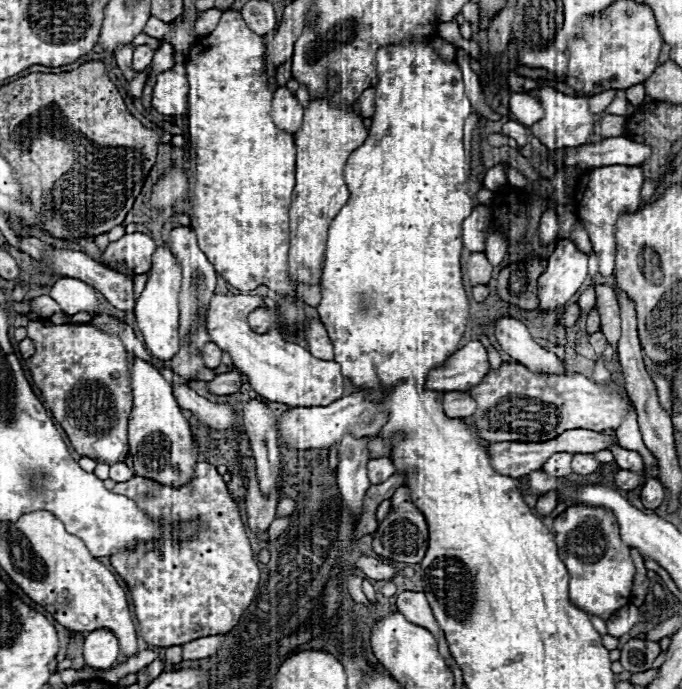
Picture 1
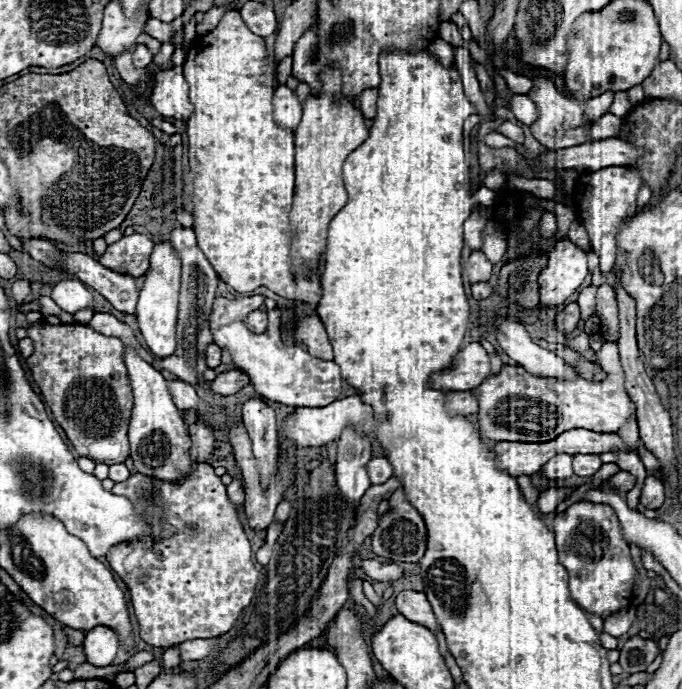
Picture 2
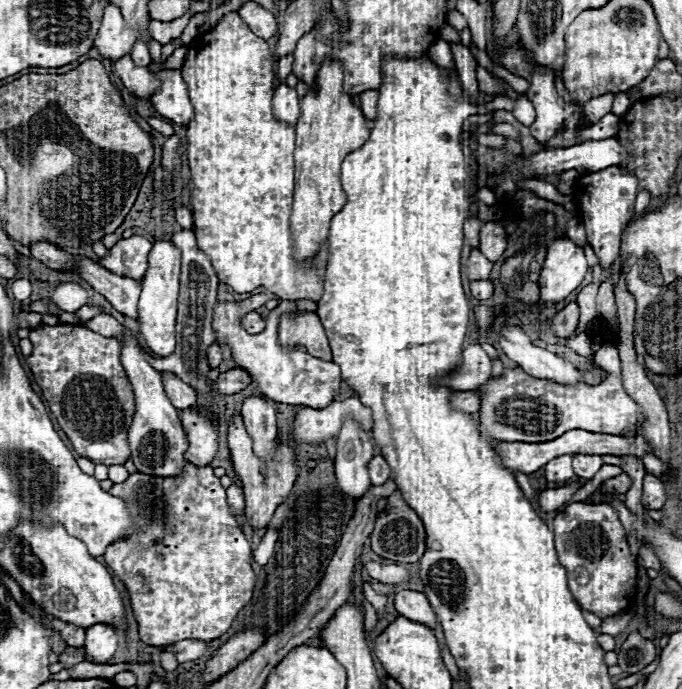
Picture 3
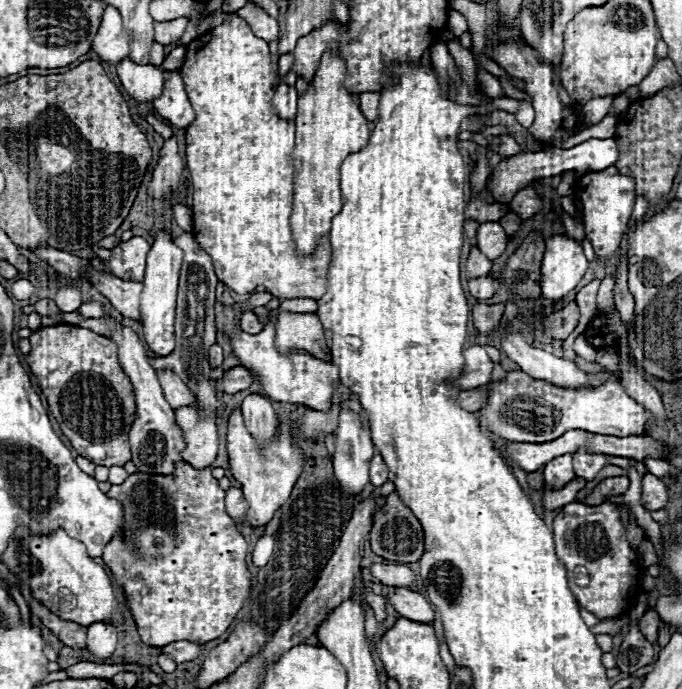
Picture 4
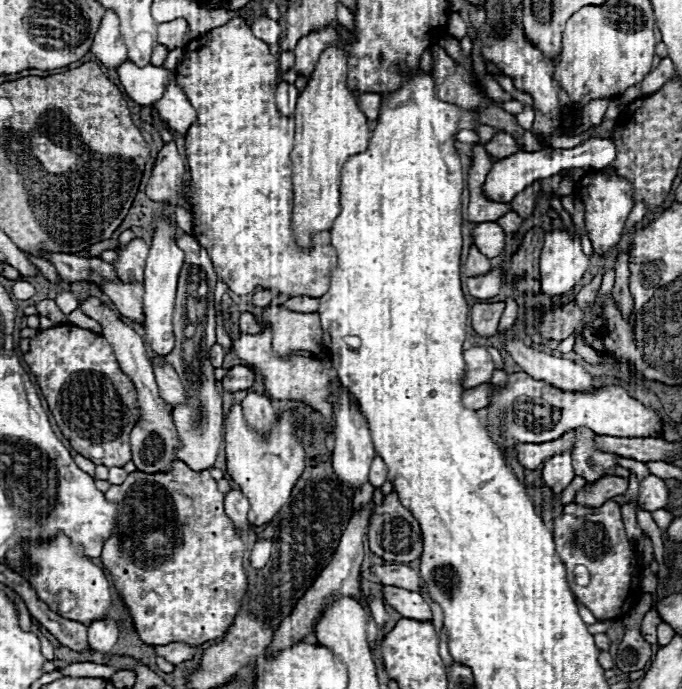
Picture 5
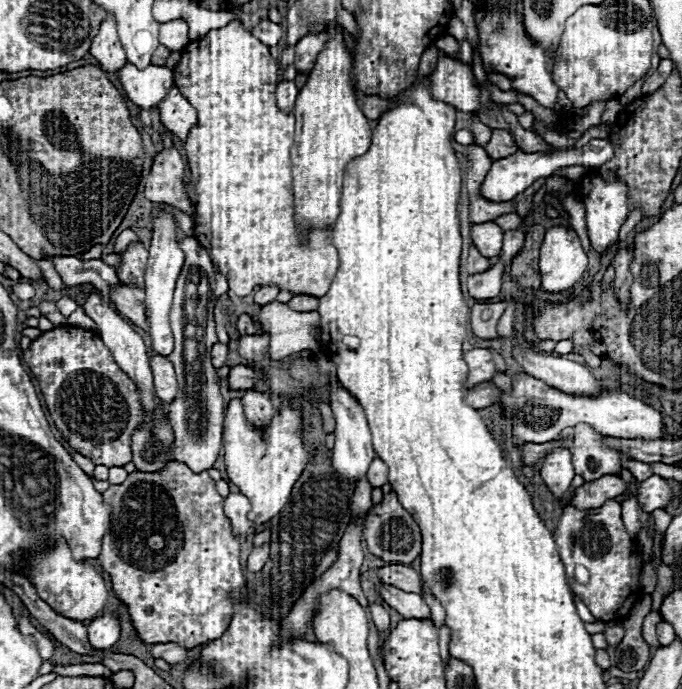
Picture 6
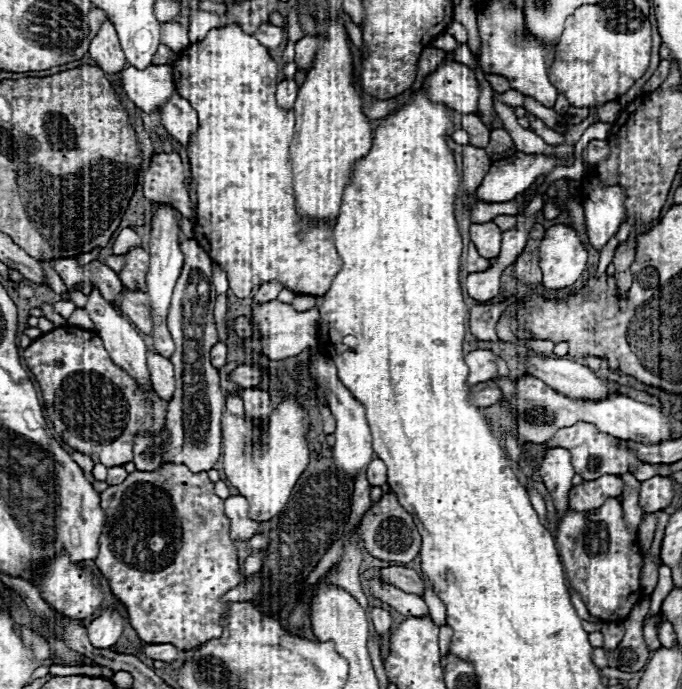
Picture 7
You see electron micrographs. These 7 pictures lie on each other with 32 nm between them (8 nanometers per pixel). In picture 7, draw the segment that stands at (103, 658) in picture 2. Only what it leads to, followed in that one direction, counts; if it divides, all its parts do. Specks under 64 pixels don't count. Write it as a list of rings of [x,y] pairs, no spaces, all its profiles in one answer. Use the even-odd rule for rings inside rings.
[[[104,610],[96,620],[88,626],[88,636],[94,648],[110,648],[118,642],[124,628],[124,618],[118,614],[118,610]]]

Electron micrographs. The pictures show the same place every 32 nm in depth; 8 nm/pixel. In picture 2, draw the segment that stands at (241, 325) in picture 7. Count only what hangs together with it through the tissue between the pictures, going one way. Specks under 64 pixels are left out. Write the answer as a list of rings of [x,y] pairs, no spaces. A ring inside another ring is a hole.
[[[262,310],[250,312],[248,318],[246,318],[246,326],[248,326],[252,332],[256,332],[256,334],[266,332],[266,328],[268,328],[268,312],[262,312]]]

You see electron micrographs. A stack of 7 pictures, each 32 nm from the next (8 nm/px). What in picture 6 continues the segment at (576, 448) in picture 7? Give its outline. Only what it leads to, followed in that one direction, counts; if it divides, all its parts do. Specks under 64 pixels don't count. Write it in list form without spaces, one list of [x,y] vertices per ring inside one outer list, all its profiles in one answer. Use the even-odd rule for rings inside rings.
[[[574,426],[572,430],[562,430],[560,440],[562,438],[570,438],[568,450],[574,454],[574,470],[586,482],[598,480],[604,474],[616,474],[624,468],[622,460],[628,460],[628,456],[606,448],[604,436],[596,434],[590,426]]]

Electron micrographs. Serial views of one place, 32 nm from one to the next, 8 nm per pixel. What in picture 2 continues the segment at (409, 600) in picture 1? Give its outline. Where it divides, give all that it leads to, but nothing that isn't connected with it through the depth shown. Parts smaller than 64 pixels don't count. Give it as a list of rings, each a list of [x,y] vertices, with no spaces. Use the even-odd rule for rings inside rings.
[[[402,590],[396,596],[396,608],[402,616],[406,616],[410,622],[416,622],[420,626],[430,628],[434,634],[438,632],[438,622],[434,618],[434,612],[422,592],[414,590]]]

